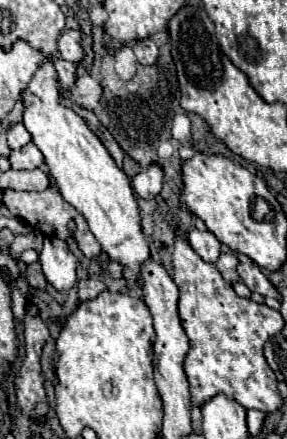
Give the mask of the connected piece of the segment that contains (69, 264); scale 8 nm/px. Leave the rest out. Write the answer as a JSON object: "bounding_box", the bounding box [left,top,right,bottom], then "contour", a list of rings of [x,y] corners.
{"bounding_box":[39,237,77,291],"contour":[[[45,237],[45,245],[39,253],[43,273],[57,291],[69,291],[75,285],[77,259],[69,251],[67,243],[59,237]]]}

